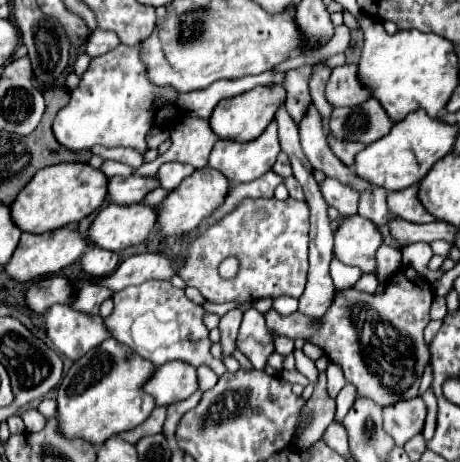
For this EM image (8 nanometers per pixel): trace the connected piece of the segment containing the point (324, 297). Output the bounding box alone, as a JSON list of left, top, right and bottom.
[275,106,335,320]

